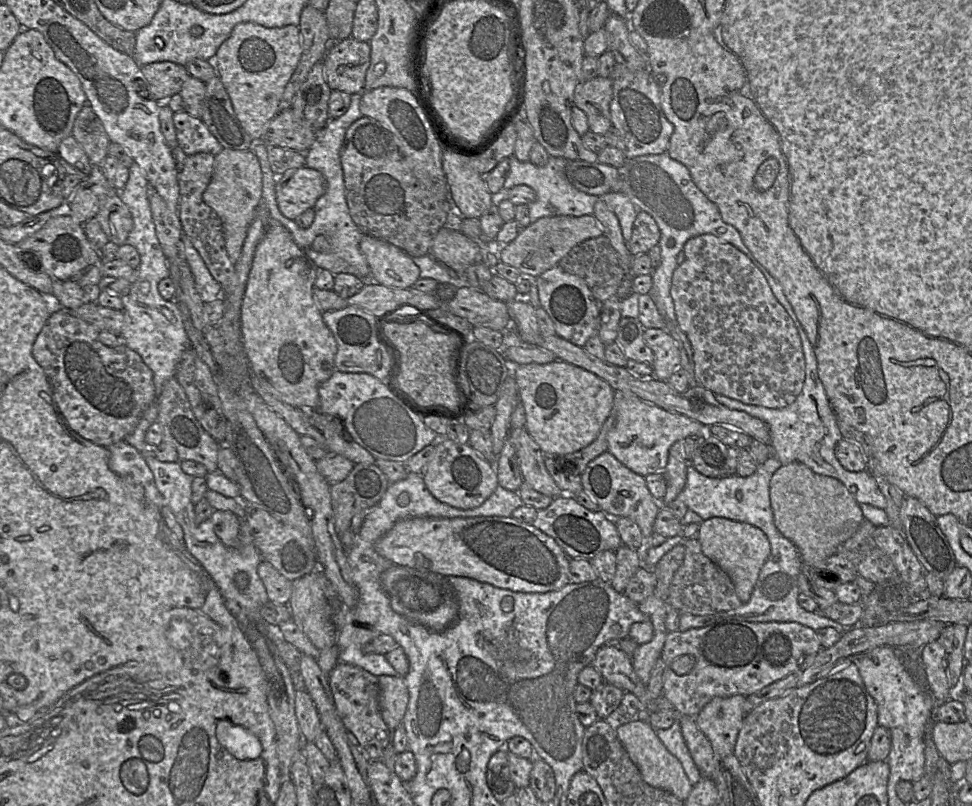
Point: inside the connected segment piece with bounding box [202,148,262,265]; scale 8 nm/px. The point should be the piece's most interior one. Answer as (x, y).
(235, 191)

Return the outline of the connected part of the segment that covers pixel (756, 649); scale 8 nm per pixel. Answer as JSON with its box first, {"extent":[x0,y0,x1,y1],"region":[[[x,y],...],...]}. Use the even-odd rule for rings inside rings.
{"extent":[661,618,822,717],"region":[[[734,618],[715,621],[707,626],[690,628],[684,632],[668,632],[661,656],[665,663],[663,696],[682,715],[696,717],[702,708],[715,697],[734,695],[750,696],[789,674],[806,669],[822,648],[817,632],[796,622],[747,622]],[[691,655],[695,666],[685,675],[677,675],[671,665],[675,658]]]}

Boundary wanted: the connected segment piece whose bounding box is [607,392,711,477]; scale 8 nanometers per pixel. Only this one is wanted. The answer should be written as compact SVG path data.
M615 392L612 414L615 416L615 423L607 435L607 451L628 469L643 477L665 472L669 449L676 441L711 434L709 426L622 392Z

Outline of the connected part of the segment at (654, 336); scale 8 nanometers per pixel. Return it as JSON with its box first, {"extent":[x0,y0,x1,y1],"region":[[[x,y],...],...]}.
{"extent":[643,328,680,381],"region":[[[656,328],[645,329],[643,338],[654,354],[653,376],[667,381],[680,367],[680,352],[676,342],[667,330]]]}

